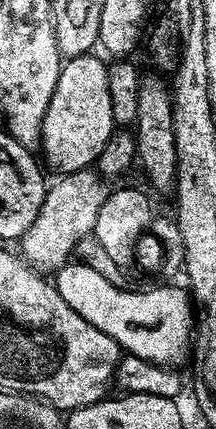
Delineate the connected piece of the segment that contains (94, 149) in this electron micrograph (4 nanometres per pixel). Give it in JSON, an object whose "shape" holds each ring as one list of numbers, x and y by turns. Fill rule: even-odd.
{"shape":[[88,54,88,55,85,55,85,56,73,56,73,57,70,57,70,60,69,60,70,67,71,67,71,64,72,64,72,66,76,68,75,80,71,80,70,67,65,66,65,67,62,68,62,70,59,71,59,77,57,78,57,86,56,86,55,89,53,90,53,100,51,100,51,101,49,102,49,106,47,107,47,113,45,114,45,118,43,119,43,139,42,139,42,141,41,141,41,149,43,148,44,154,47,155,47,160,48,160,48,162,51,163,53,167,55,167,55,168,60,168,58,171,59,171,60,173,63,173,63,174,66,174,66,173,68,173,68,172,81,172,81,171,84,171,85,164,82,164,82,162,79,161,79,160,91,160,91,162,98,161,99,155,101,154,101,150,105,150,105,142,107,141,107,136,106,136,106,135,103,135,103,134,110,134,110,133,116,131,116,128,117,128,117,125,116,125,116,123,115,123,115,119,113,118,113,106,112,106,112,104,111,104,111,95,109,94,109,68,108,68,108,65,107,65,106,63,103,65,101,61,99,61,99,60,94,60,93,57,94,57,94,55,91,55,91,54],[82,100,83,100,83,105,80,106,79,112,71,112,71,104,79,104,79,103,82,102],[98,112,100,112,100,114,103,115,103,121,101,121,100,124,99,124,100,130,103,131,103,134,101,134,100,136,98,136,98,134,95,133,95,124,94,124,94,122,91,121,89,117,87,117,87,116,95,116,95,115,98,114]]}

